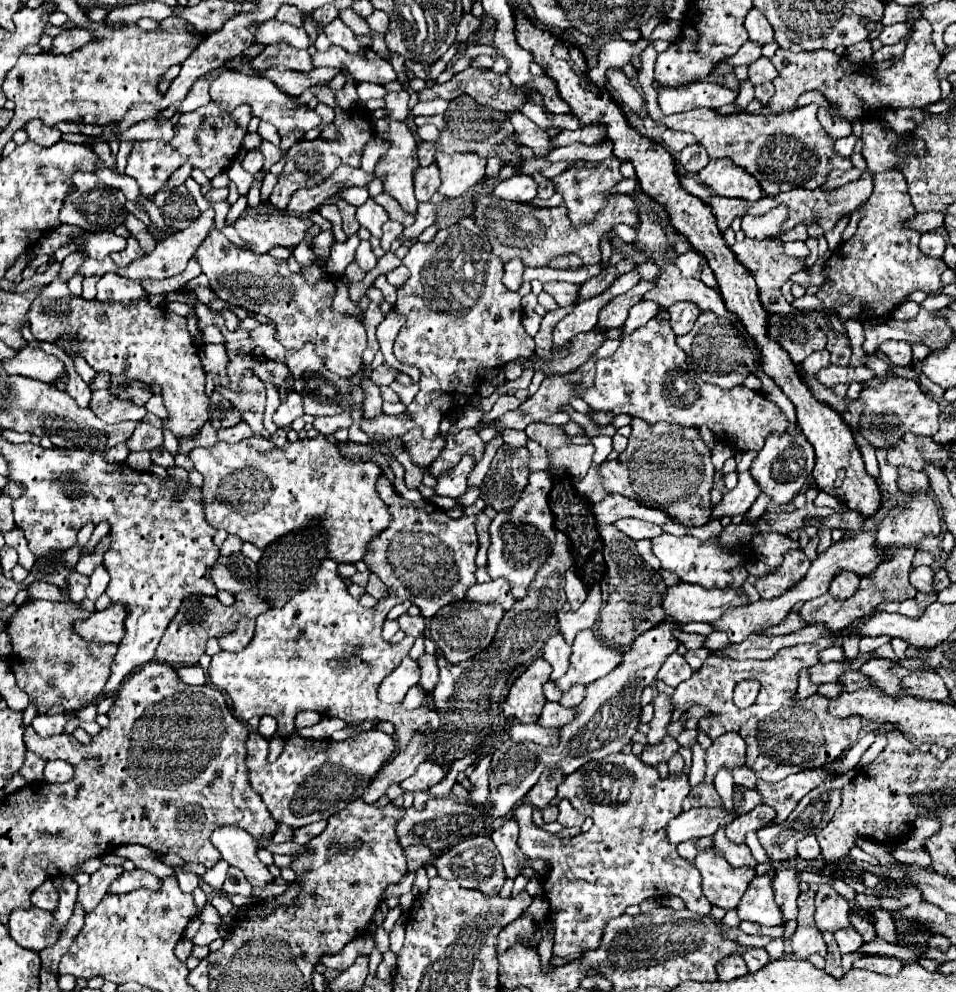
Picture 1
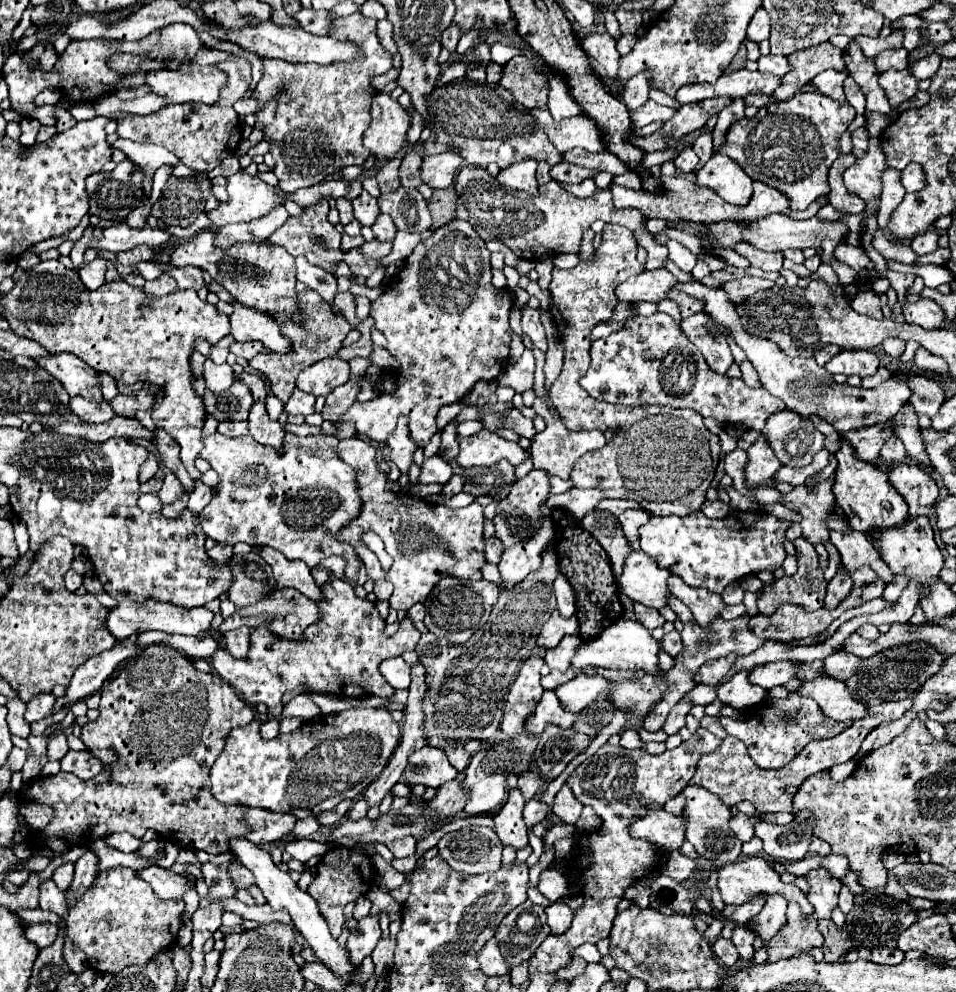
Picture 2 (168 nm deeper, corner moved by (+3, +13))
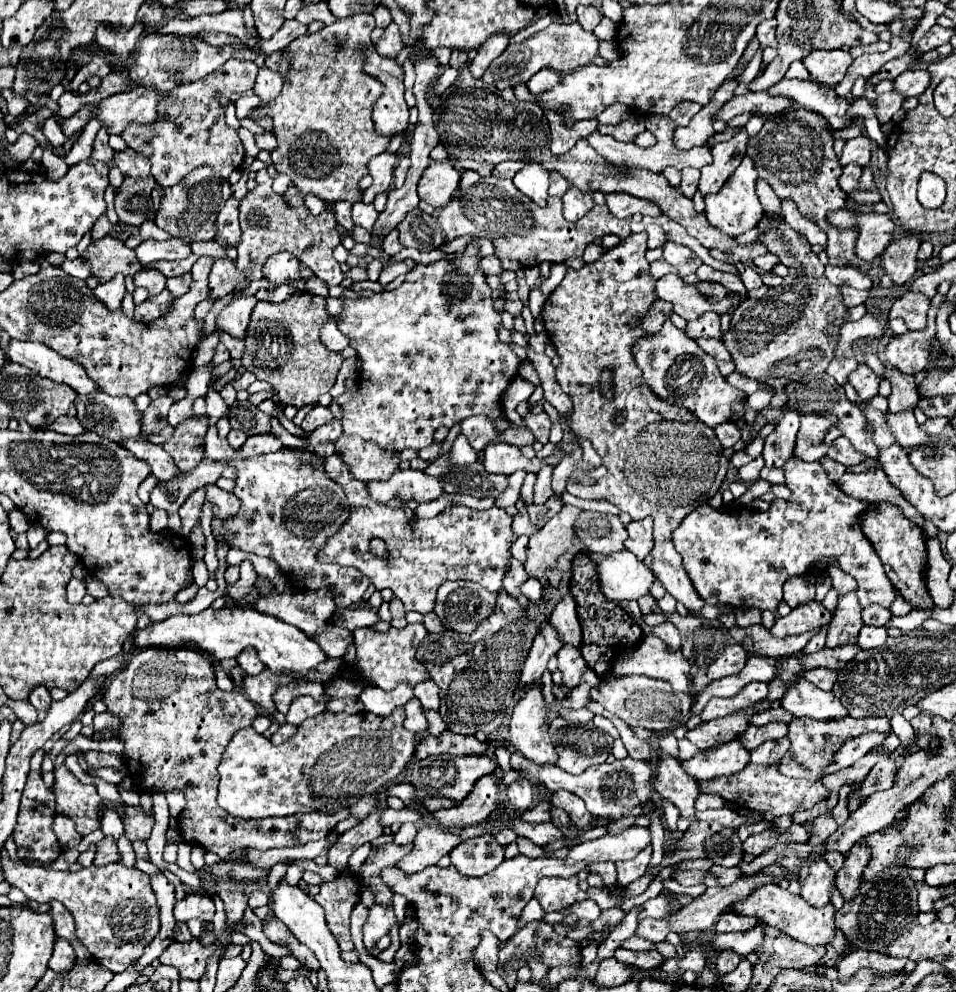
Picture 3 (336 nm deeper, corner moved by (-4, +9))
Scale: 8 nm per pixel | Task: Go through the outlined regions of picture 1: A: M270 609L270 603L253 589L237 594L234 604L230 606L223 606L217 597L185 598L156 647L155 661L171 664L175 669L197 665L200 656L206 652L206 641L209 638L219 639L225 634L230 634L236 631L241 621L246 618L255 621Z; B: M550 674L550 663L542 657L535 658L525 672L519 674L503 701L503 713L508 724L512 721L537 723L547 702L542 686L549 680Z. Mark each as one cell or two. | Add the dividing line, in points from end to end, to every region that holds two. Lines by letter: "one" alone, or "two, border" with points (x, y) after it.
A: one
B: one

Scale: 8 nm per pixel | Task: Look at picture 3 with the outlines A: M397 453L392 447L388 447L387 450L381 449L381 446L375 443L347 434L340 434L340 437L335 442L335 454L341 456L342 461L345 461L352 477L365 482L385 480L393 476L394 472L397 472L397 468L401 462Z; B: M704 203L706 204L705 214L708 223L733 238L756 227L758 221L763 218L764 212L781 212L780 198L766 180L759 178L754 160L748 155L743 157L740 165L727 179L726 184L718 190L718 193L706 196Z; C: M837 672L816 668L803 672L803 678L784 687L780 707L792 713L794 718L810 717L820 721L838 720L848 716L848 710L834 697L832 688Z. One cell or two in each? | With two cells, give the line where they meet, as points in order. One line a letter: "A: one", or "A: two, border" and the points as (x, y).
A: one
B: two, border (759, 178), (754, 183), (754, 190), (764, 211)
C: two, border (803, 678), (815, 686), (831, 692)

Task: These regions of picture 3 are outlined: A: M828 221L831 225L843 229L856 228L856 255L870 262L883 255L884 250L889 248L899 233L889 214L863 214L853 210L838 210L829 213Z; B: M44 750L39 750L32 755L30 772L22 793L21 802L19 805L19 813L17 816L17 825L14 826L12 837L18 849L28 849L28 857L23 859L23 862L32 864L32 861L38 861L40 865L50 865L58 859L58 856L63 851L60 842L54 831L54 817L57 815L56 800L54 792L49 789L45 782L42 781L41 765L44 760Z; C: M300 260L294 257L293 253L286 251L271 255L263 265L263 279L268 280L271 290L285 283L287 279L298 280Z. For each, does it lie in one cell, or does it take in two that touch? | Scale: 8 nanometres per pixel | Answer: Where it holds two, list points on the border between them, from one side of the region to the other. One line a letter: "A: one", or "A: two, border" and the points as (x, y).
A: one
B: one
C: one

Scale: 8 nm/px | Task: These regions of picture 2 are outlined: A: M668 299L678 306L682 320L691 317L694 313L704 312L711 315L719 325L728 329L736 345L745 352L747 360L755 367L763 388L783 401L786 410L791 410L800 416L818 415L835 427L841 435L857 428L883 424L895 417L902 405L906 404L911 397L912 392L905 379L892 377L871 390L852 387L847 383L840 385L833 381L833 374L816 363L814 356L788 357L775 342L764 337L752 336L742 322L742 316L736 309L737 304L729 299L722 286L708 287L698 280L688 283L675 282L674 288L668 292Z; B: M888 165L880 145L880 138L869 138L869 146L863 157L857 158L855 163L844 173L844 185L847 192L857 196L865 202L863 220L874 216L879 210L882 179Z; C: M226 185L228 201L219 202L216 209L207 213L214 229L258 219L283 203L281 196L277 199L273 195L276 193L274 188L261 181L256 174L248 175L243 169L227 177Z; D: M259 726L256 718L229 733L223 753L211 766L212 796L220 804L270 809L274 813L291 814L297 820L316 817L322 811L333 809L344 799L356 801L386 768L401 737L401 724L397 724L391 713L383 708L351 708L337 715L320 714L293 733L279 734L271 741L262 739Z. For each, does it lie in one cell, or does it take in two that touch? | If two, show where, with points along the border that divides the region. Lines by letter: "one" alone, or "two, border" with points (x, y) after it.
A: two, border (673, 289), (683, 290), (697, 297), (702, 302), (703, 311)
B: one
C: one
D: one

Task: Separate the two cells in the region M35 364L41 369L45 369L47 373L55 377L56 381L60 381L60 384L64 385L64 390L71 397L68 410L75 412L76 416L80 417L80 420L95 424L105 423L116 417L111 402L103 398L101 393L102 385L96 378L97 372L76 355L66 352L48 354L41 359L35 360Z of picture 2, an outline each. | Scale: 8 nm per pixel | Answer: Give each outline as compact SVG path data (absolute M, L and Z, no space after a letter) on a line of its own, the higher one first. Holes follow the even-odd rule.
M66 352L48 354L35 360L35 364L55 377L56 381L60 381L71 398L83 396L97 403L104 400L102 385L96 378L97 372L76 355Z
M75 396L71 398L68 410L75 412L80 420L88 423L105 423L116 417L116 412L112 409L111 402L102 400L101 403L95 400L87 400L83 396Z

